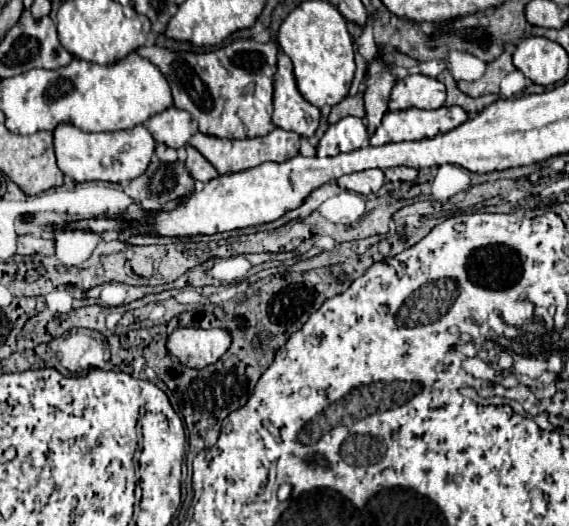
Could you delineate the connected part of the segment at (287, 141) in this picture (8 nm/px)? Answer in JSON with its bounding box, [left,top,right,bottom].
[191,128,301,174]

